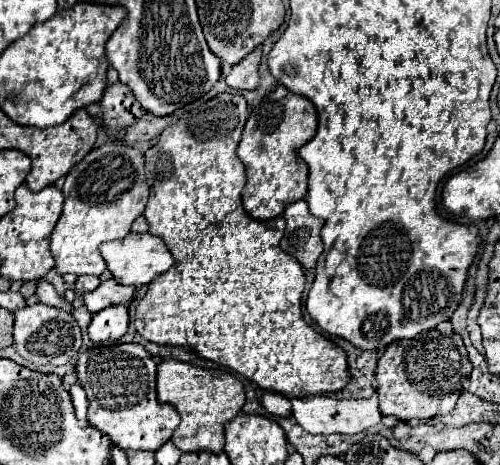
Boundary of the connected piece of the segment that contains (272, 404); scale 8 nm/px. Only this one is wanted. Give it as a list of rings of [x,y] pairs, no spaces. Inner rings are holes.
[[[263,393],[261,395],[261,405],[279,417],[291,417],[291,403],[287,397],[277,395],[277,393]]]

